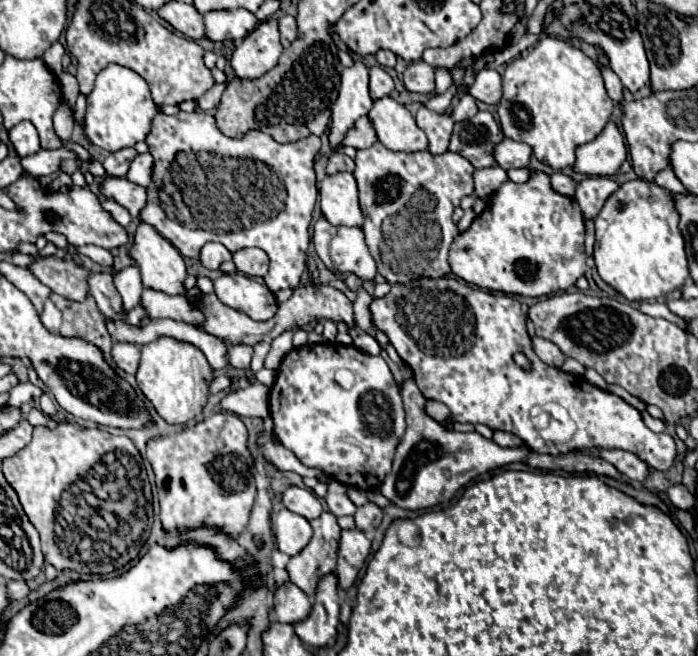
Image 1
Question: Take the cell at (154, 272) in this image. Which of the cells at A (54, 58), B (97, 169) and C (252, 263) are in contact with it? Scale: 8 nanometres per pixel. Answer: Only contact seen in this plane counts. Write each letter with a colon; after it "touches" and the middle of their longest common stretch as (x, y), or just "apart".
A: apart
B: apart
C: apart

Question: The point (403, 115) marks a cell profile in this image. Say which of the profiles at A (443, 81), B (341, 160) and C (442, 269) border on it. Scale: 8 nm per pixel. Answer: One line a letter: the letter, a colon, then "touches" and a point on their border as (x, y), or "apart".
A: apart
B: apart
C: touches (399, 150)

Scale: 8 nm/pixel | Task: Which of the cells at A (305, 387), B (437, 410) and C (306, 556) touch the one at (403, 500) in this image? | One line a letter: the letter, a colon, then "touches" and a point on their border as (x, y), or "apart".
A: touches (402, 437)
B: touches (431, 416)
C: apart

